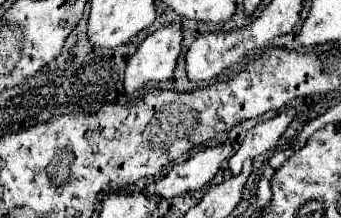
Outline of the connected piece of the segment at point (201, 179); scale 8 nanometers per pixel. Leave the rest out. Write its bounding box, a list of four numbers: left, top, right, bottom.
[150,144,230,198]

